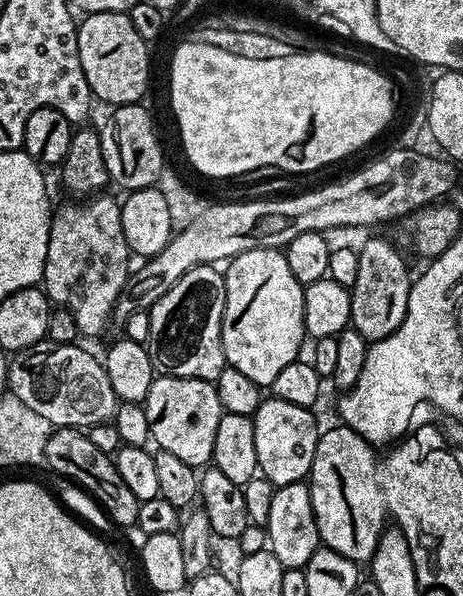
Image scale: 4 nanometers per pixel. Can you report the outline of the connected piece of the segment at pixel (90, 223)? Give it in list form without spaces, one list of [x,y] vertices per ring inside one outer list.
[[[100,192],[82,200],[71,200],[68,206],[63,206],[60,210],[58,207],[51,215],[49,248],[45,252],[41,286],[56,307],[67,310],[73,316],[84,339],[97,337],[106,328],[107,321],[112,321],[117,300],[127,286],[128,277],[133,270],[133,255],[125,240],[125,231],[121,228],[121,205],[109,195],[110,193]]]

